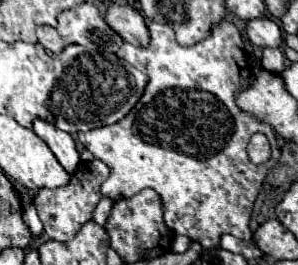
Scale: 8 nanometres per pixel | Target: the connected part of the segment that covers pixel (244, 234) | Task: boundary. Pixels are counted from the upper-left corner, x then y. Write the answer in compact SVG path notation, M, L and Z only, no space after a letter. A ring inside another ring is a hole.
M221 19L207 39L191 47L181 47L177 45L175 33L169 25L147 21L147 27L151 33L149 47L123 43L117 51L119 59L125 59L147 75L143 97L119 123L79 133L79 141L111 169L111 175L101 185L101 191L111 191L111 199L119 199L121 195L137 195L147 187L155 189L165 207L163 217L167 227L179 235L191 237L203 247L217 247L221 235L225 233L249 241L249 219L255 195L259 193L267 171L277 163L281 151L277 147L273 127L237 105L237 95L251 83L251 67L243 49L241 33L233 21ZM253 133L265 133L273 147L271 159L263 165L251 163L247 155L247 143Z

